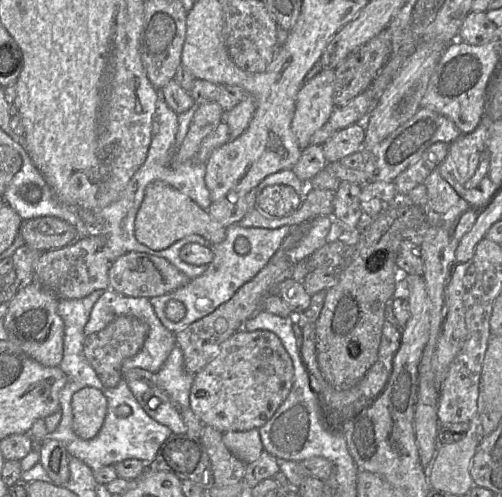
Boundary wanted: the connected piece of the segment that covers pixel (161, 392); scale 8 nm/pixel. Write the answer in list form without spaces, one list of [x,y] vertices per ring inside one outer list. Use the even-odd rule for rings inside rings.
[[[175,346],[169,357],[152,378],[153,392],[160,399],[157,408],[147,402],[147,414],[158,423],[167,426],[173,434],[187,433],[182,411],[190,408],[190,391],[194,374],[184,366],[182,350]]]

